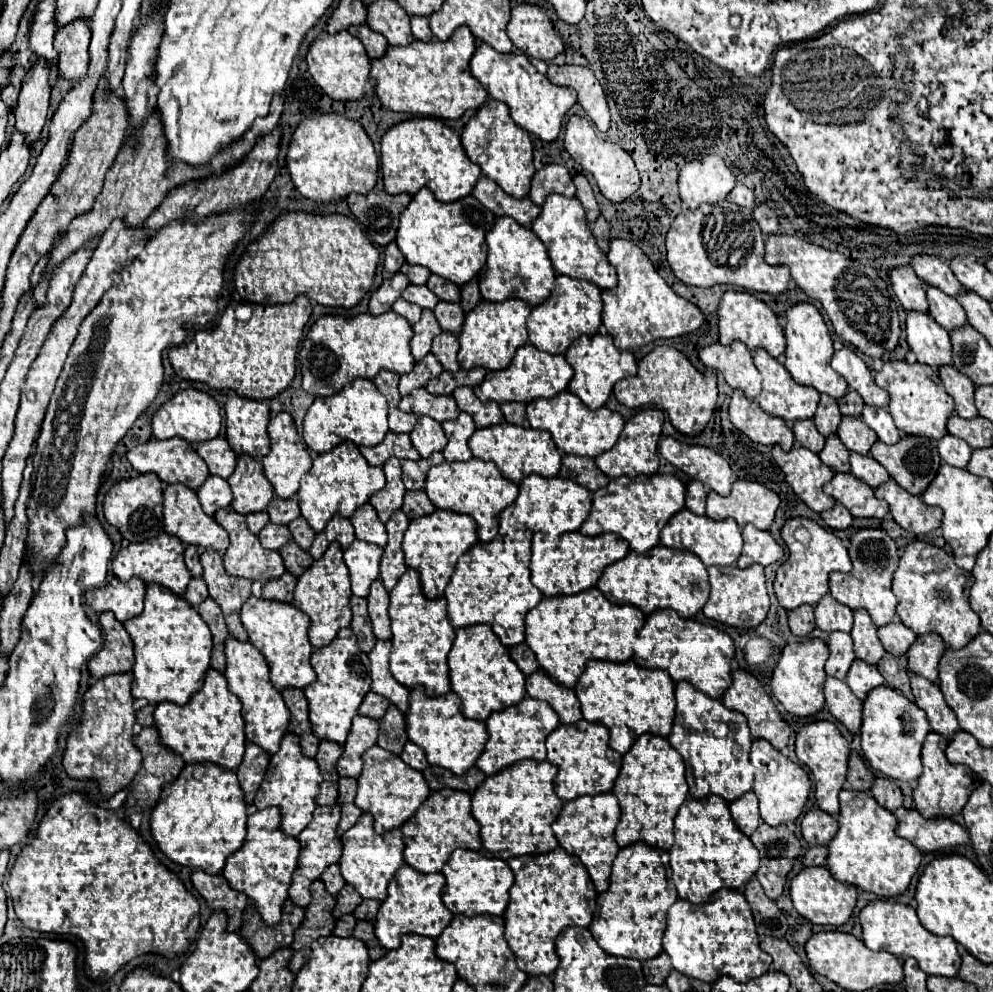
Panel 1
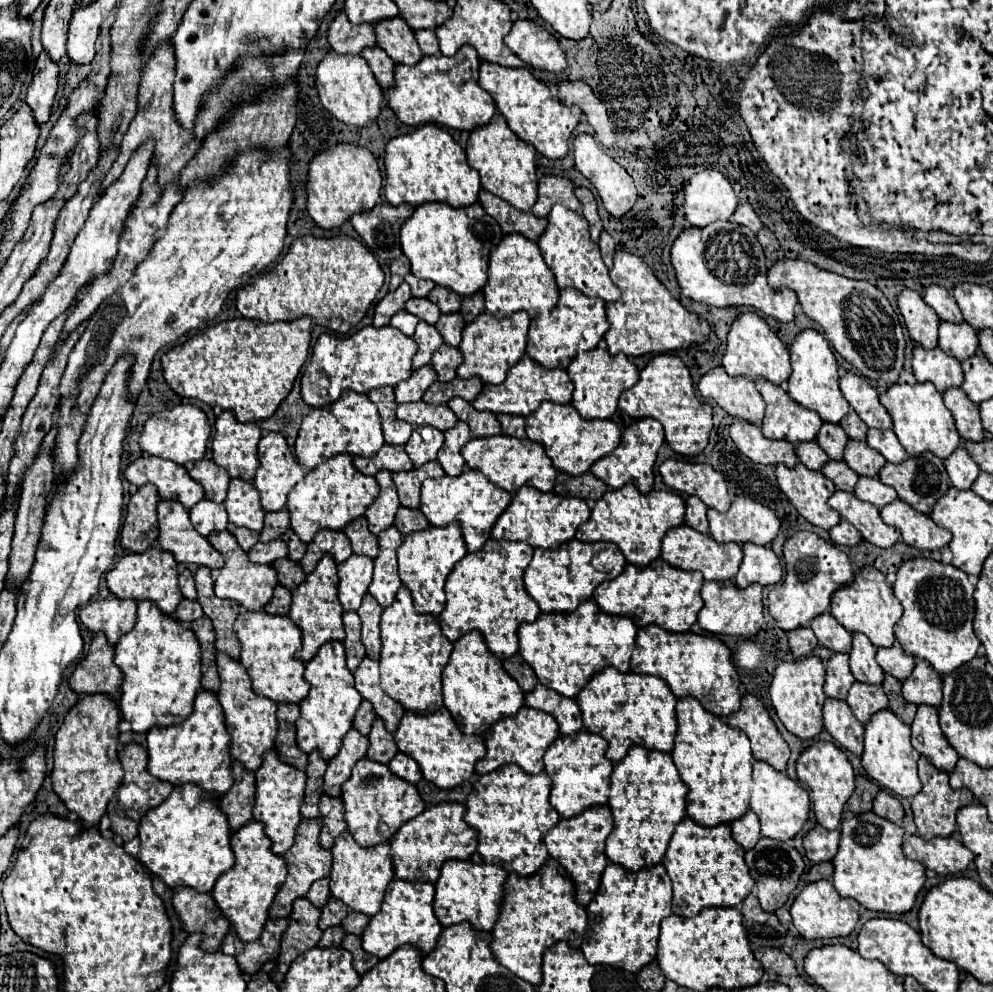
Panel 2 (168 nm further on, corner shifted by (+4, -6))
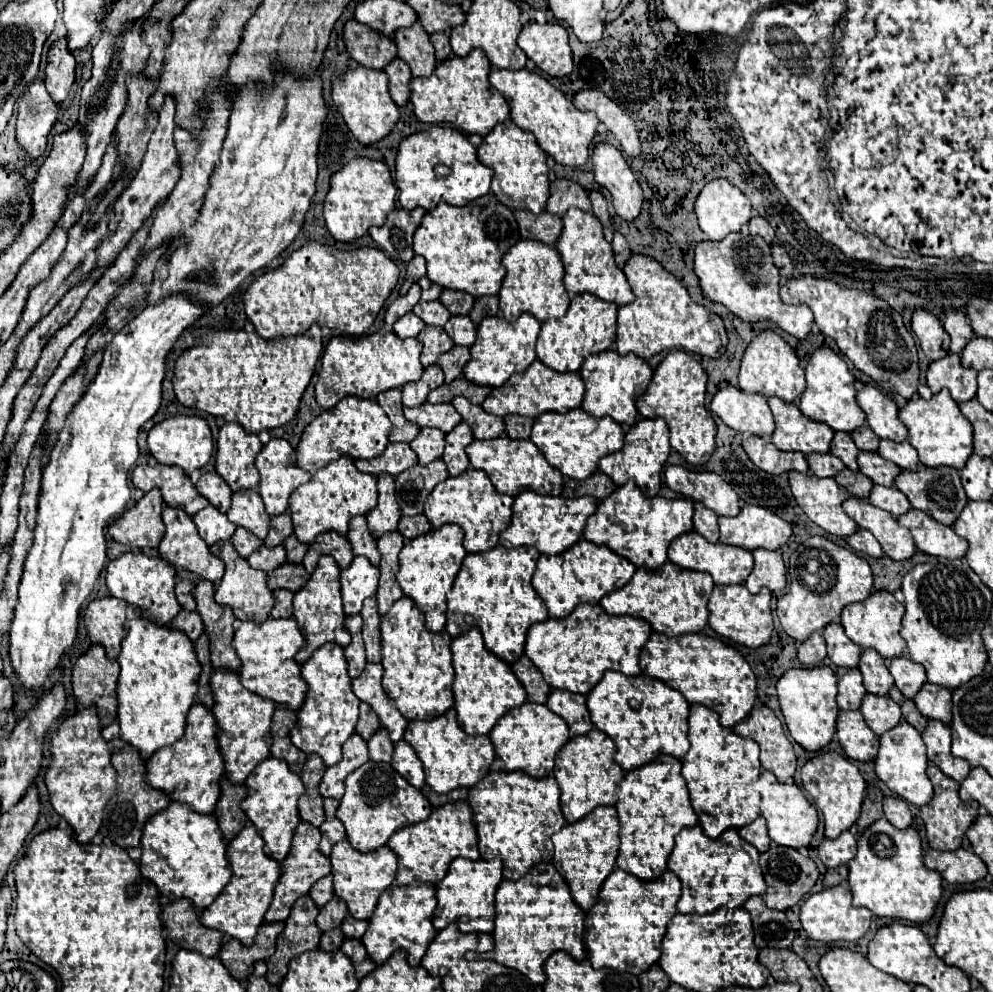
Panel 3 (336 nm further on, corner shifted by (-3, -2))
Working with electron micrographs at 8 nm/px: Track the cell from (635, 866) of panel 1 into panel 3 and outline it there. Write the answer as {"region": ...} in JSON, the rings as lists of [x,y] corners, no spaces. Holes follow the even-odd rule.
{"region":[[[614,869],[604,881],[598,901],[586,913],[584,947],[590,963],[596,969],[610,967],[636,975],[650,969],[662,955],[662,937],[668,921],[676,915],[680,885],[670,869],[654,881],[642,881],[632,873]]]}

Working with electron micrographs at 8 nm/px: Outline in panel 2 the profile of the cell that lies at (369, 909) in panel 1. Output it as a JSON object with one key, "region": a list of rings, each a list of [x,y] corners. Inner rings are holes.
{"region":[[[351,911],[351,913],[345,917],[345,921],[341,923],[341,927],[345,929],[345,933],[361,935],[361,933],[363,933],[363,929],[367,927],[367,921],[369,921],[369,917],[367,917],[367,915],[361,915],[361,913]]]}

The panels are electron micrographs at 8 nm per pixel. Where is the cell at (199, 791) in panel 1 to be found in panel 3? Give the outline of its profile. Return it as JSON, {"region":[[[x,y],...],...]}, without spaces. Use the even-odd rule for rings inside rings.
{"region":[[[172,801],[164,811],[152,815],[144,825],[140,845],[144,849],[140,857],[144,877],[172,901],[180,897],[192,899],[198,911],[206,909],[232,877],[218,819],[214,815],[196,813],[188,803]]]}

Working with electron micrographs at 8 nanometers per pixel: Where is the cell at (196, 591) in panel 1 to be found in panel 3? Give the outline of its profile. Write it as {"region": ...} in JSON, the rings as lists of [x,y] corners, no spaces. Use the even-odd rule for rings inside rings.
{"region":[[[182,609],[182,611],[176,615],[176,619],[172,621],[170,627],[184,631],[192,641],[196,641],[196,639],[200,637],[200,633],[204,631],[204,621],[200,619],[200,615],[198,615],[196,611],[186,611],[186,609]]]}

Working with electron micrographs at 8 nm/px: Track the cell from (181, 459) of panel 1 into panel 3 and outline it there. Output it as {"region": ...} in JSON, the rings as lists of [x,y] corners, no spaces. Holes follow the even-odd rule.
{"region":[[[142,465],[132,471],[132,483],[140,491],[148,493],[152,487],[162,491],[166,505],[180,507],[188,515],[196,515],[200,509],[208,507],[208,499],[202,497],[184,469],[176,465]]]}

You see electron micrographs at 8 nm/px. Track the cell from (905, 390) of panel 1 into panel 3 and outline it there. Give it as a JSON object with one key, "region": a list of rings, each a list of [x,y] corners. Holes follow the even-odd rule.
{"region":[[[948,389],[934,393],[928,401],[922,399],[920,395],[914,395],[898,411],[898,417],[908,429],[908,441],[918,451],[920,463],[928,467],[936,467],[936,465],[950,465],[956,469],[964,467],[964,463],[972,453],[972,425],[960,413],[958,403],[948,395]]]}

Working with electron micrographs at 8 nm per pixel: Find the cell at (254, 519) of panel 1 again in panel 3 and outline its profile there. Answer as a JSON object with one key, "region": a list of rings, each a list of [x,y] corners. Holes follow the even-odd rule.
{"region":[[[238,527],[236,533],[232,535],[232,545],[236,547],[236,551],[242,555],[242,557],[248,557],[254,549],[258,549],[262,545],[262,541],[258,537],[252,535],[252,531],[244,529],[244,527]]]}

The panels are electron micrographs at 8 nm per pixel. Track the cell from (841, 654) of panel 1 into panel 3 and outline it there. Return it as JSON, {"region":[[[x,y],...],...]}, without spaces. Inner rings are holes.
{"region":[[[846,669],[838,679],[838,707],[840,709],[858,709],[866,689],[858,669]]]}

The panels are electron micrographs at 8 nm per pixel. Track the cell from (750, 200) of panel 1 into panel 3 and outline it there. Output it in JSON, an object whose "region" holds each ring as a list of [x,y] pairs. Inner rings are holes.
{"region":[[[754,215],[754,217],[750,219],[748,229],[750,229],[752,235],[762,235],[768,243],[774,241],[774,229],[772,229],[770,223],[768,223],[764,217],[760,217],[760,215]]]}

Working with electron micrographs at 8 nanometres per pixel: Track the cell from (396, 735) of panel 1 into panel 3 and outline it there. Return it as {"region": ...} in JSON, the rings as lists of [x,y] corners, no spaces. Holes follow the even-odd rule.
{"region":[[[378,729],[372,739],[368,741],[368,749],[370,749],[370,759],[372,761],[392,761],[392,753],[394,753],[394,743],[388,737],[388,729]]]}

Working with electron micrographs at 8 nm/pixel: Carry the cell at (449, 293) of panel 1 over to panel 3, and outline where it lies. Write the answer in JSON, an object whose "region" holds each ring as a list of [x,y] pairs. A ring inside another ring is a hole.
{"region":[[[444,289],[440,293],[440,303],[446,305],[446,309],[452,315],[468,315],[474,303],[474,297],[470,293],[458,291],[458,289]]]}

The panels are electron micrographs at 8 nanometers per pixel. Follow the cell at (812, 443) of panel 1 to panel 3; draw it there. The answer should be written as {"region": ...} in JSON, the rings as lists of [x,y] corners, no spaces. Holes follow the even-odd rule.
{"region":[[[808,453],[806,459],[810,471],[818,477],[834,477],[840,469],[844,469],[844,463],[832,453]]]}

